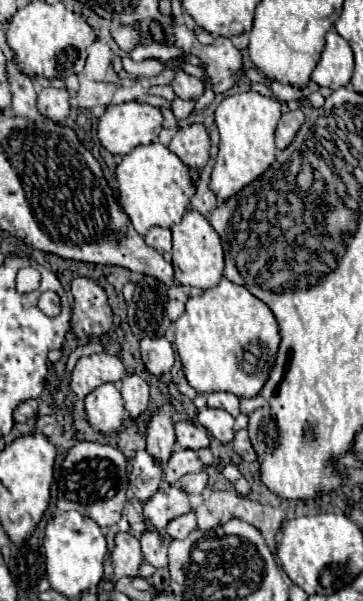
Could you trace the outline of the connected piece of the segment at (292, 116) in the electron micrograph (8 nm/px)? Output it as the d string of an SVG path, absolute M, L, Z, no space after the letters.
M288 110L282 114L278 128L276 128L276 148L284 150L304 124L304 112L302 110Z

